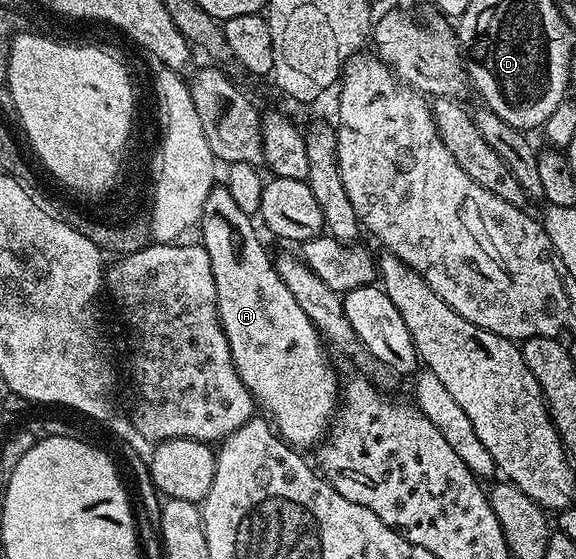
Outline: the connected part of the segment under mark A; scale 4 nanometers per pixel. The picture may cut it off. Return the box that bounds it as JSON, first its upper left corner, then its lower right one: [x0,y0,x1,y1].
[210,247,342,450]

